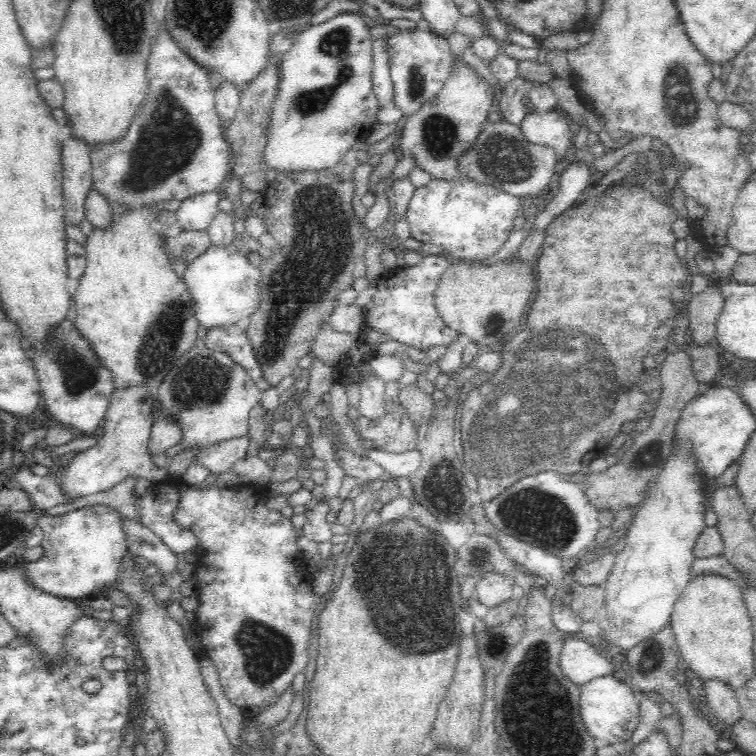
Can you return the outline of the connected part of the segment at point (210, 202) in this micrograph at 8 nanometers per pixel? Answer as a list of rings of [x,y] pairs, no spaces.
[[[221,191],[200,193],[184,199],[175,211],[175,218],[184,231],[204,230],[219,212]]]

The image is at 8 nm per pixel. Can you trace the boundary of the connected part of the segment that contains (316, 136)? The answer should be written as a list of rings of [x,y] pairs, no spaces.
[[[338,14],[322,24],[300,29],[296,46],[284,56],[284,80],[276,95],[271,116],[270,142],[264,150],[265,169],[320,170],[345,156],[355,141],[365,140],[378,123],[378,97],[375,95],[373,70],[373,41],[370,37],[371,22],[363,14]]]

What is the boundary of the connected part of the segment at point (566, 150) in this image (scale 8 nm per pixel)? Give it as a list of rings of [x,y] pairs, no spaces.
[[[561,109],[527,114],[519,127],[528,142],[552,148],[558,160],[571,157],[576,131]]]

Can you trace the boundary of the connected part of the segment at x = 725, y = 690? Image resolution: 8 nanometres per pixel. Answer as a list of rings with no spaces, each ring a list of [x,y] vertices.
[[[704,681],[705,697],[722,726],[734,726],[743,718],[735,692],[724,683]]]

